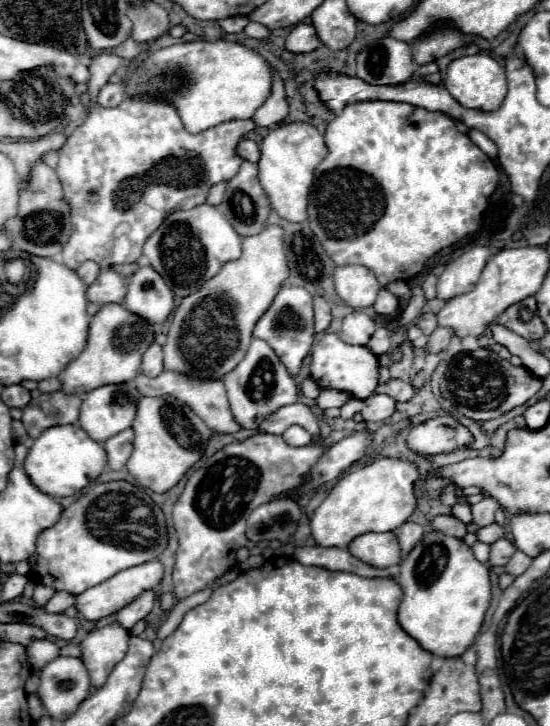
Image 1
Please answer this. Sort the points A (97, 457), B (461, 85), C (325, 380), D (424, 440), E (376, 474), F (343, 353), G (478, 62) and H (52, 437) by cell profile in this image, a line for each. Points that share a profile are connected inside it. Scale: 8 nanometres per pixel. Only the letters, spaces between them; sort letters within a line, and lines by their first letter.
A H
B G
C F
D
E

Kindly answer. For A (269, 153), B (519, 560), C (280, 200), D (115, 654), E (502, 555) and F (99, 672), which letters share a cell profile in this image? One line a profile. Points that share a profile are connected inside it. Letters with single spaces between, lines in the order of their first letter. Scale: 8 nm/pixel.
A C
B
D F
E

